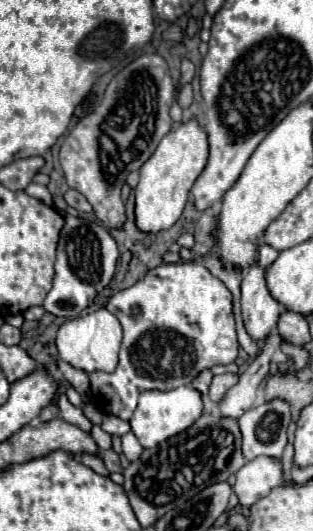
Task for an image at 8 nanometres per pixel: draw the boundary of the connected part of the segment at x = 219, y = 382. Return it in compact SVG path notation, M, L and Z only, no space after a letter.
M219 374L219 376L213 376L213 382L211 382L211 386L209 386L209 398L211 398L213 402L223 400L223 396L227 394L227 390L229 390L231 386L235 386L237 380L239 380L237 374Z

